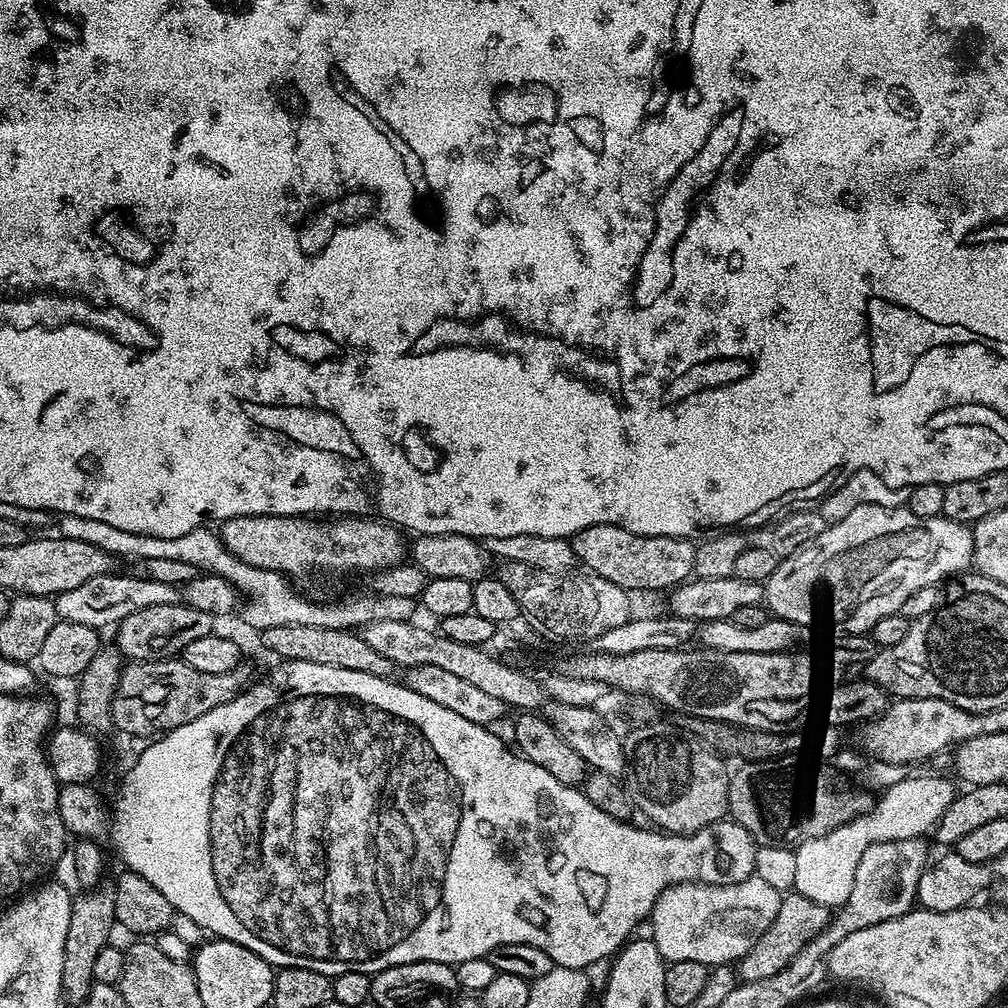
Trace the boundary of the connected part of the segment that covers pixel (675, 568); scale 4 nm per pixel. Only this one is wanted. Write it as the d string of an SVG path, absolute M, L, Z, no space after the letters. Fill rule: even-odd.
M599 524L598 526L586 526L586 530L575 532L570 539L577 561L581 565L585 564L588 567L585 569L591 575L606 578L633 593L660 592L663 588L671 590L685 583L696 571L694 566L696 544L681 536L643 536L642 534L634 534L622 526Z

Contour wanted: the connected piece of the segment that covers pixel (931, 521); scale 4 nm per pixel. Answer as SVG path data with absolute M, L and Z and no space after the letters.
M859 504L854 510L850 510L850 514L846 514L846 518L842 518L842 522L827 525L824 532L818 534L818 538L814 538L809 544L799 548L797 552L791 552L777 563L774 574L770 574L770 578L764 584L763 603L768 604L769 610L773 612L769 613L775 619L783 621L785 625L797 624L800 628L821 628L822 631L832 636L858 636L871 633L878 618L886 618L890 614L899 612L902 602L906 602L906 598L910 598L914 590L922 590L922 586L931 584L939 585L940 580L946 579L947 576L952 576L955 572L964 572L972 567L972 528L969 525L947 520L943 514L934 518L918 518L918 514L910 514L906 506L887 508L886 506Z

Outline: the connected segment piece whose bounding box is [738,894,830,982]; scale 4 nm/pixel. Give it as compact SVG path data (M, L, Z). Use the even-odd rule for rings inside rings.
M799 894L785 895L778 906L778 914L774 922L770 922L766 934L762 934L762 938L758 938L758 942L754 942L752 949L738 962L739 979L744 982L765 980L785 970L802 946L806 946L827 926L829 919L829 909L822 907L818 902L810 902L810 898Z

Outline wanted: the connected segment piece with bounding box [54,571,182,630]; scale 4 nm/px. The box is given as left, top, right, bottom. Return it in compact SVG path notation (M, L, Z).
M115 571L105 576L90 578L90 582L82 582L74 590L66 590L55 596L56 615L66 622L78 622L78 626L90 626L97 630L111 629L119 625L121 620L134 614L134 610L146 610L146 606L166 606L178 604L182 600L182 592L177 585L166 582L148 580L143 574L136 576L116 576Z

